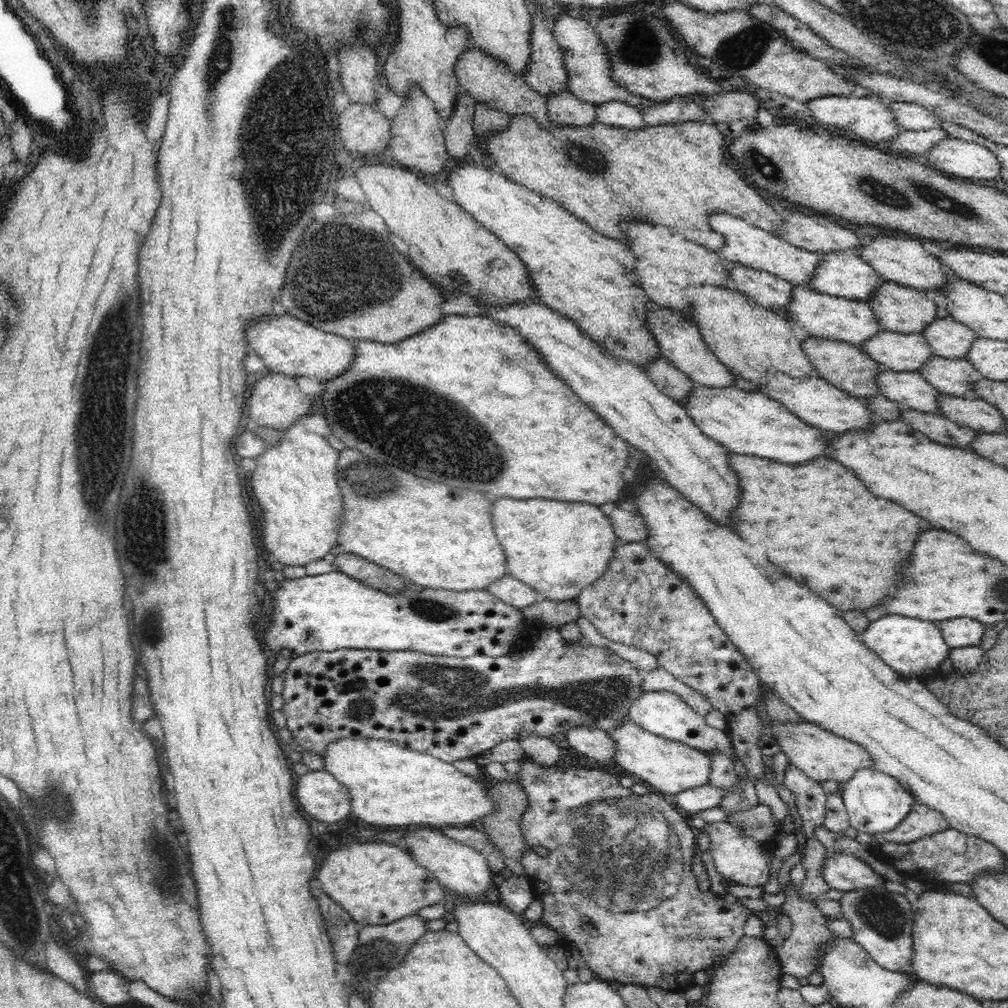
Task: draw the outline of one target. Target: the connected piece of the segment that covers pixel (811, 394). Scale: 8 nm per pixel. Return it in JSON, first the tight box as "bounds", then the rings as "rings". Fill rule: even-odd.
{"bounds":[758,369,874,433],"rings":[[[770,369],[766,373],[766,382],[758,385],[759,391],[768,396],[768,399],[780,403],[784,409],[788,409],[799,420],[830,433],[845,433],[855,431],[871,425],[874,414],[866,409],[861,398],[850,396],[843,390],[828,384],[826,380],[816,374],[801,379]]]}

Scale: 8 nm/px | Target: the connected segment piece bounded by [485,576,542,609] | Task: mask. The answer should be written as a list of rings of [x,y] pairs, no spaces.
[[[512,576],[492,581],[485,590],[516,609],[529,607],[542,600],[540,593]]]

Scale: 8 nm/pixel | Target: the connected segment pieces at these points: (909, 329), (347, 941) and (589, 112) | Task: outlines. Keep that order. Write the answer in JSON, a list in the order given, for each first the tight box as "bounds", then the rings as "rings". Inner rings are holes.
[{"bounds":[864,281,937,334],"rings":[[[884,281],[864,301],[870,305],[878,322],[884,331],[893,331],[900,334],[922,334],[926,326],[936,319],[937,306],[923,291],[908,288],[900,284]]]},{"bounds":[318,894,363,964],"rings":[[[326,894],[318,895],[319,909],[332,941],[336,962],[347,964],[358,944],[358,933],[363,925],[359,924],[337,902]]]},{"bounds":[547,89,597,127],"rings":[[[568,89],[549,96],[547,111],[556,125],[583,127],[597,120],[595,105],[580,101]]]}]

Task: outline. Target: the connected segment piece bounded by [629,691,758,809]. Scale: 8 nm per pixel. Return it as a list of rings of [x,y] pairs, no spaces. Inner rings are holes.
[[[644,691],[638,697],[638,700],[630,705],[629,712],[630,719],[646,730],[647,733],[679,742],[698,751],[722,751],[732,760],[738,777],[744,780],[745,786],[742,787],[742,791],[747,805],[751,809],[758,804],[756,786],[749,777],[748,769],[738,757],[728,730],[718,730],[718,728],[710,726],[706,722],[705,716],[696,713],[678,694],[671,691]]]

